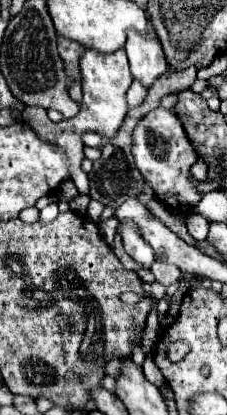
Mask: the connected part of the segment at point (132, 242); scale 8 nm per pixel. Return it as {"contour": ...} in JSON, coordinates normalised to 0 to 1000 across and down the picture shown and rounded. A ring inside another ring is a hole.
{"contour":[[[524,533],[515,557],[533,561],[551,605],[559,605],[604,634],[621,634],[621,639],[639,639],[639,643],[665,643],[665,634],[683,629],[674,600],[665,600],[665,590],[639,586],[639,576],[621,571],[612,547],[604,547],[586,533]]]}

